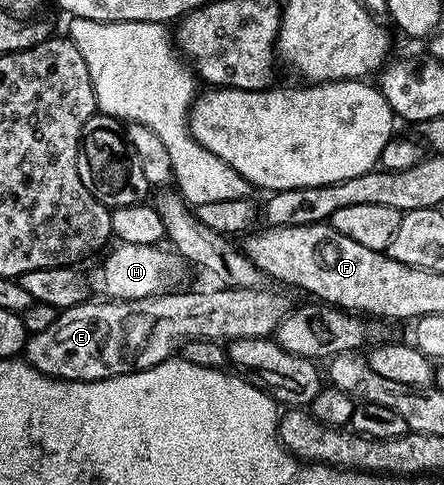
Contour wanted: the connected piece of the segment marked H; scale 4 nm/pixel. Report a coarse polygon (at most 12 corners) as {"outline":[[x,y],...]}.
{"outline":[[119,243],[90,274],[107,299],[165,295],[186,262],[168,248]]}

